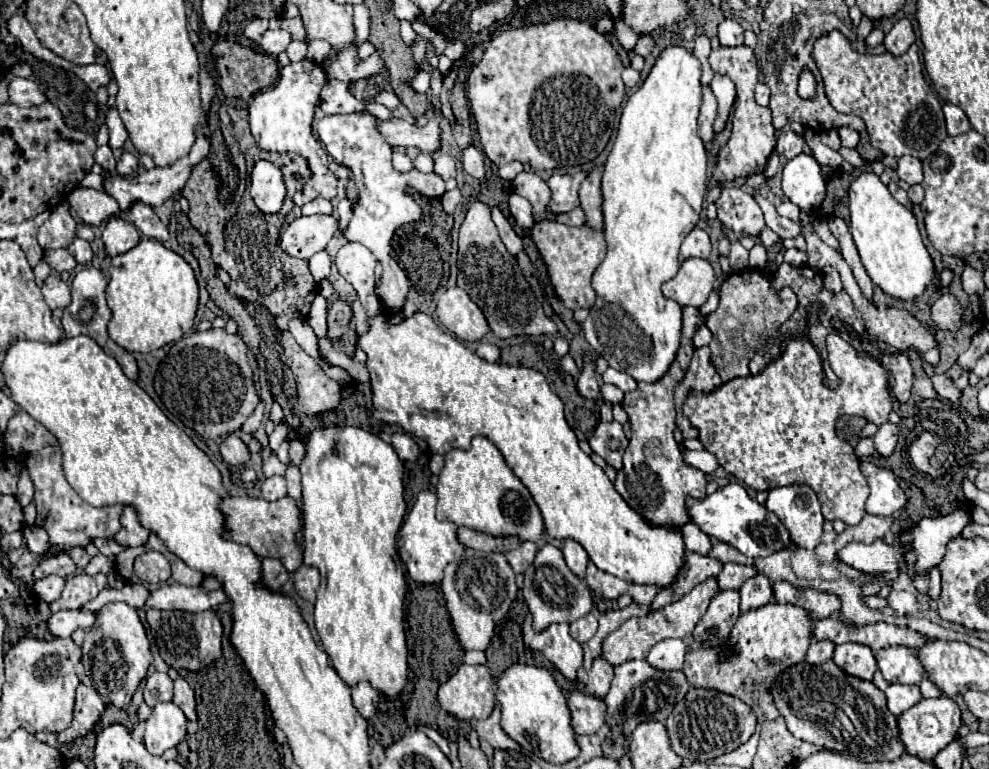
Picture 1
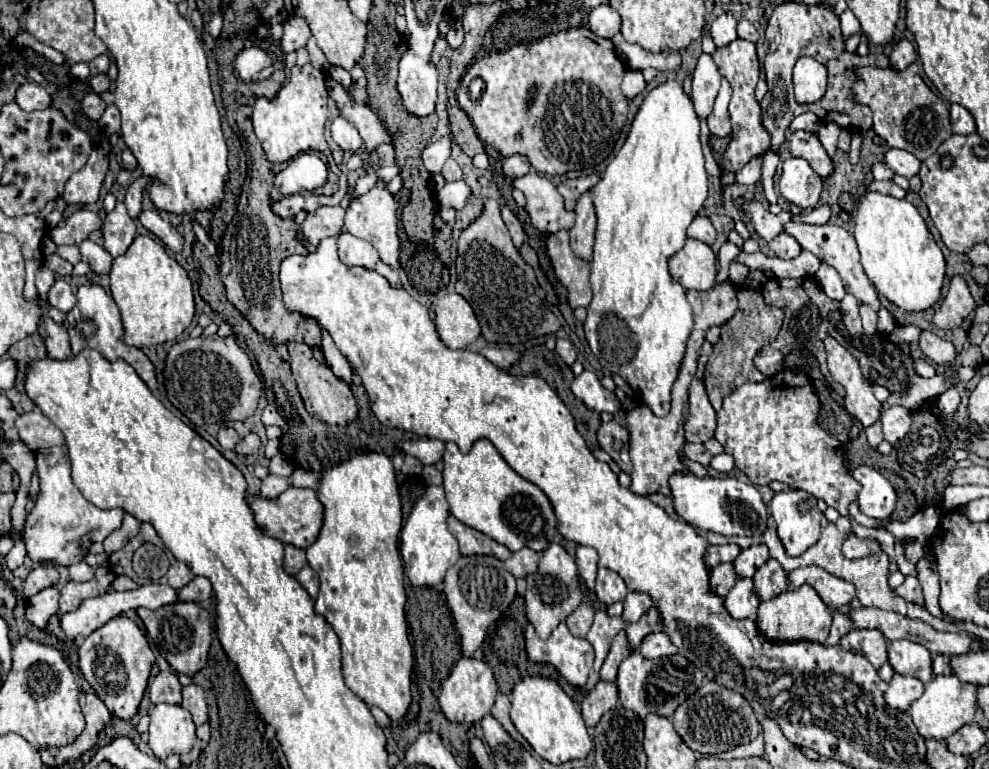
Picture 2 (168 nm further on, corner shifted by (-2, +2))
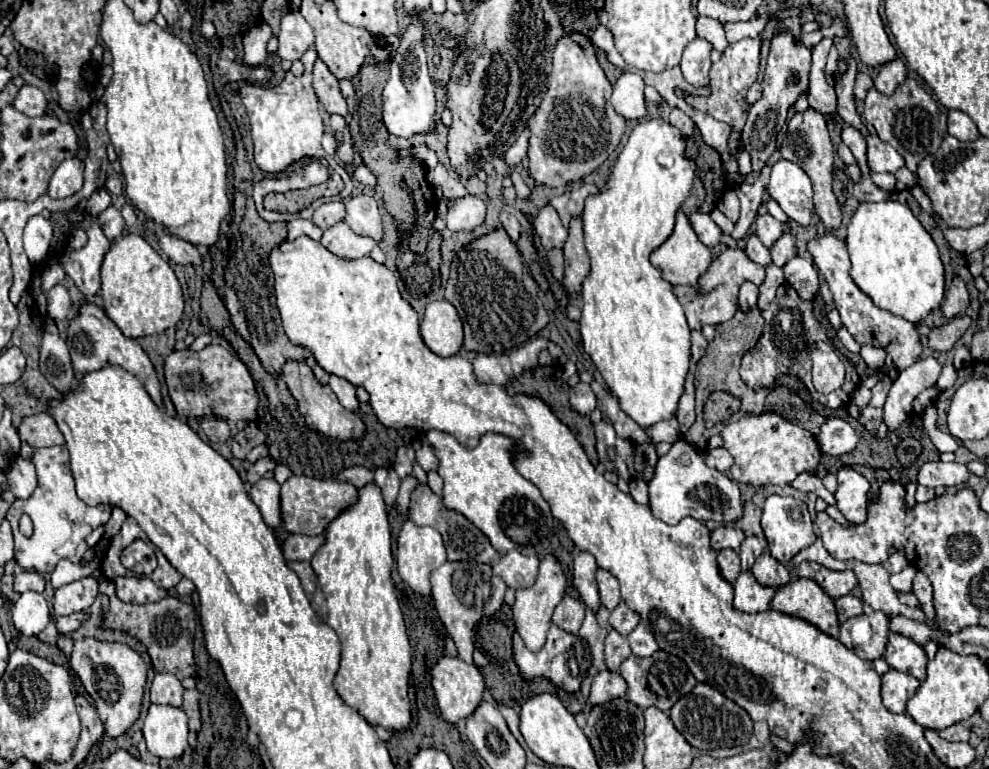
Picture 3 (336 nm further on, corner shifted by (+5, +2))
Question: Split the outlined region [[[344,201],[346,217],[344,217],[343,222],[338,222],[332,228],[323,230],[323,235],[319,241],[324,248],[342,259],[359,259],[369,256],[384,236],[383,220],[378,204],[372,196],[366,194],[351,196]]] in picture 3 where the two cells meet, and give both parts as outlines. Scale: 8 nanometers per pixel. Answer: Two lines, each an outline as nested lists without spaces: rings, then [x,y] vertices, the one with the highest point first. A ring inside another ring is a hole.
[[[360,194],[345,201],[344,222],[360,236],[368,236],[380,243],[384,236],[383,220],[376,200],[372,196]]]
[[[344,221],[338,222],[328,230],[323,230],[319,241],[324,248],[342,259],[359,259],[369,256],[378,244],[368,236],[355,234],[355,231],[352,231]]]

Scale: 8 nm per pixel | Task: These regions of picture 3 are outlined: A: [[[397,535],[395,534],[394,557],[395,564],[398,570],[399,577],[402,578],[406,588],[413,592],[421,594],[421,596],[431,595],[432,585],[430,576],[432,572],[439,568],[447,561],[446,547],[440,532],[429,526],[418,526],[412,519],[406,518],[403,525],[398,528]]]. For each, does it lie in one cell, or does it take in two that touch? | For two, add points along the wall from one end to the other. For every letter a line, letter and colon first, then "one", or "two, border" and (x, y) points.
A: one

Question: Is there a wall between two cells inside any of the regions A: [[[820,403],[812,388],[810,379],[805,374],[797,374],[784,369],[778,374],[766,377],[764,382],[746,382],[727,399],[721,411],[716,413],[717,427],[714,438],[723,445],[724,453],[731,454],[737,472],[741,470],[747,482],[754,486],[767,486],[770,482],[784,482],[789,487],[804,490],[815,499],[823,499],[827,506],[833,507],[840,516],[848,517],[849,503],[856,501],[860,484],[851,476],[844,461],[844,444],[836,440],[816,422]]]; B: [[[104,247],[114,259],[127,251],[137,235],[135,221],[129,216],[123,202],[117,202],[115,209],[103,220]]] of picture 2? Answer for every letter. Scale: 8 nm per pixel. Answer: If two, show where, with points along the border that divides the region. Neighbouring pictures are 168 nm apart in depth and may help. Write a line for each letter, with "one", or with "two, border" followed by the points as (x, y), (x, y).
A: one
B: one

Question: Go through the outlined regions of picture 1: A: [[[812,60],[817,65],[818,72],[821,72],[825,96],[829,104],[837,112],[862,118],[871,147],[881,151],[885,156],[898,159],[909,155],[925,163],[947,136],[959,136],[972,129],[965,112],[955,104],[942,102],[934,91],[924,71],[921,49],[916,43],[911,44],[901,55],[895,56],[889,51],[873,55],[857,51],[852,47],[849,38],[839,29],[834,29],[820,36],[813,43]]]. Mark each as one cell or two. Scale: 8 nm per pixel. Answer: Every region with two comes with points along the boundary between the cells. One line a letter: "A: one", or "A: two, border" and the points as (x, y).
A: two, border (942, 102), (941, 112), (948, 135)

